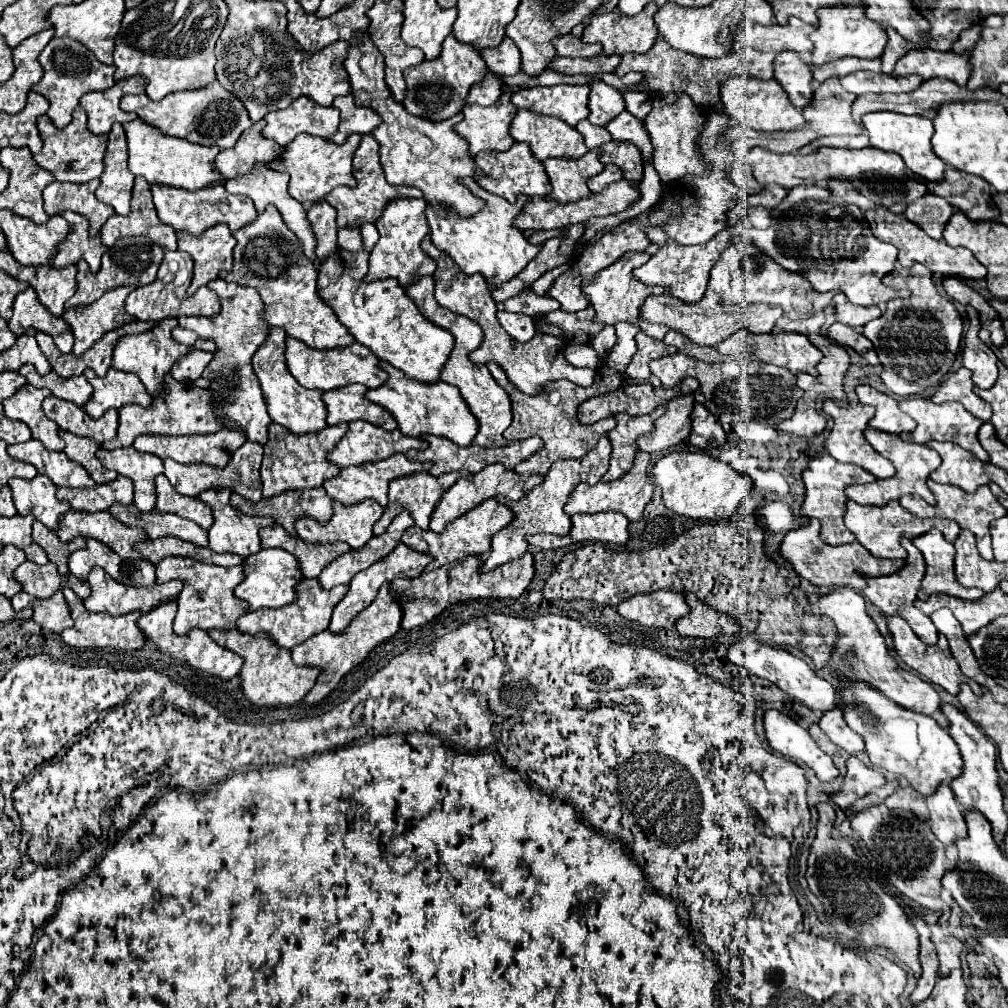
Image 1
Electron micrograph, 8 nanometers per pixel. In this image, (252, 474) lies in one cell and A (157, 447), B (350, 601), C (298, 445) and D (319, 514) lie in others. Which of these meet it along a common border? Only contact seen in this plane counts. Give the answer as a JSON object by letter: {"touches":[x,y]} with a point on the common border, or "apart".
{"A":{"touches":[203,463]},"B":"apart","C":{"touches":[260,474]},"D":{"touches":[246,498]}}

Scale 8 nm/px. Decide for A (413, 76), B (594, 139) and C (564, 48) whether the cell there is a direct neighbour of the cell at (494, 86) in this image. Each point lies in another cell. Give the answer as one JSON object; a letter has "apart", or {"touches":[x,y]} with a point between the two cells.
{"A":{"touches":[473,85]},"B":"apart","C":"apart"}

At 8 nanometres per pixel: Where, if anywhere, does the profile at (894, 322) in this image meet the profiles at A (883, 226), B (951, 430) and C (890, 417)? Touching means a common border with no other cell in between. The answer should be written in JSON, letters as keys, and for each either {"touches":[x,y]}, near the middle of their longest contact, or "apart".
{"A":{"touches":[920,263]},"B":{"touches":[907,397]},"C":{"touches":[892,395]}}

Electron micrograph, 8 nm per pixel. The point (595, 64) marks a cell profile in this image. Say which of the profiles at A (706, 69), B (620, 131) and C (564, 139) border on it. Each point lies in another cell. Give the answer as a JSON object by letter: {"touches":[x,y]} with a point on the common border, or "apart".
{"A":{"touches":[619,64]},"B":"apart","C":"apart"}

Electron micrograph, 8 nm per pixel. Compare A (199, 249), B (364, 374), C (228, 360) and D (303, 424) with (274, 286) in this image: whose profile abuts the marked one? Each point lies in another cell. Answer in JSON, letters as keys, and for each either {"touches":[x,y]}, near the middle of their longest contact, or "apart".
{"A":{"touches":[232,251]},"B":{"touches":[316,348]},"C":{"touches":[259,296]},"D":{"touches":[281,328]}}

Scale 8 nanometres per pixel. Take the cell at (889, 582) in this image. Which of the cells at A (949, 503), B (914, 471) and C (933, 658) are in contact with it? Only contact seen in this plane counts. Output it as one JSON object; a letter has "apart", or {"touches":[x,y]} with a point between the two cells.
{"A":"apart","B":"apart","C":{"touches":[913,629]}}

